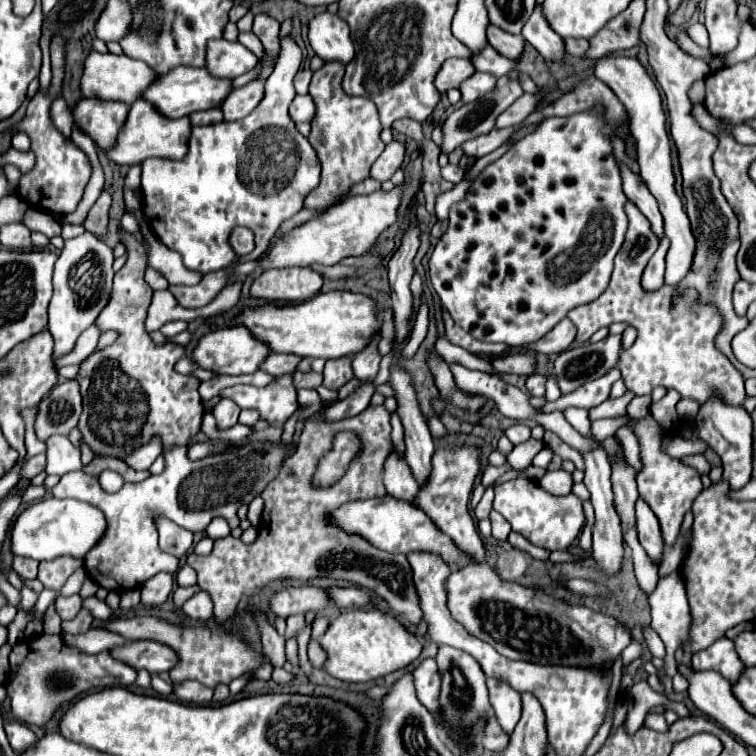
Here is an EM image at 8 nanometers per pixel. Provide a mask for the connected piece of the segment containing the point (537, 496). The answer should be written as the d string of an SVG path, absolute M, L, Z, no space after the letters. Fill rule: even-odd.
M529 439L521 445L513 447L513 451L507 455L507 463L519 475L513 481L507 481L507 483L495 487L493 509L499 511L511 523L513 531L521 533L529 543L543 547L547 551L567 549L579 537L579 533L583 529L583 523L585 523L583 501L573 493L569 493L565 497L555 497L555 495L547 493L537 481L533 481L525 475L525 469L531 465L535 453L541 447L543 447L543 441L537 441L537 439Z

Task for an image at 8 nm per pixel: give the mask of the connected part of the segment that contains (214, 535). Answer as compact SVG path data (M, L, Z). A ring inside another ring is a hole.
M215 517L209 525L207 525L207 535L215 541L215 539L221 539L221 537L227 537L230 535L231 529L227 529L227 521L225 519L219 519L219 517Z

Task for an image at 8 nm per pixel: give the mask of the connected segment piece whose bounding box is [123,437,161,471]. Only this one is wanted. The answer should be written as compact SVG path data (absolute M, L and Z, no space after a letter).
M159 437L151 439L147 445L139 447L135 453L129 453L123 461L131 467L131 469L149 469L151 463L161 455L161 445L159 445Z

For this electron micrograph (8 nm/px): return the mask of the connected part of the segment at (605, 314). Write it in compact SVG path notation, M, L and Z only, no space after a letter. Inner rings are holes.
M627 203L625 207L629 217L629 231L625 235L623 247L615 255L609 287L595 301L579 305L567 313L567 317L577 327L575 343L585 343L599 327L625 321L639 331L634 344L621 351L617 363L621 379L629 391L635 395L649 395L653 387L661 385L679 391L681 397L695 399L699 405L707 403L711 397L719 397L729 405L741 405L745 399L743 377L713 345L713 339L721 329L721 317L717 309L713 305L693 307L697 301L695 289L687 289L677 307L669 305L675 287L661 287L655 293L643 291L641 273L655 253L659 241L653 235L647 217L643 217L643 213L633 203Z

